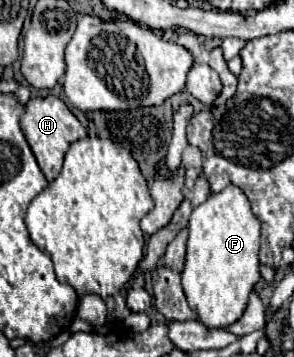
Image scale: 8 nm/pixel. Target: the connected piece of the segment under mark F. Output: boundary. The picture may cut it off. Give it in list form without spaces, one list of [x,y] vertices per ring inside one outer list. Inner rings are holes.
[[[230,184],[222,192],[210,194],[204,204],[192,210],[188,233],[186,264],[182,270],[188,306],[206,328],[226,328],[244,314],[248,294],[260,280],[260,222],[252,214],[244,192]]]

